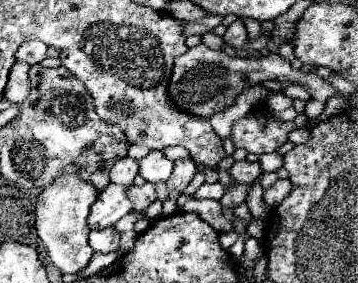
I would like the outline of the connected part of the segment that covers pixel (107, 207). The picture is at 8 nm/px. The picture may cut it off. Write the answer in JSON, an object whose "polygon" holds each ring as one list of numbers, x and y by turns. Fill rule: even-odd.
{"polygon":[[109,184,99,198,93,202,93,208,89,212,89,228,101,230,113,226,117,220,121,220,125,214,133,210,131,200,127,198,127,186]]}

